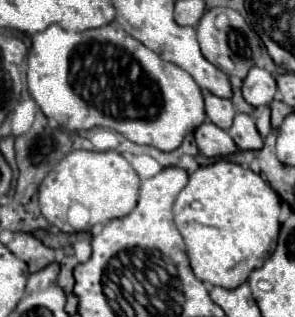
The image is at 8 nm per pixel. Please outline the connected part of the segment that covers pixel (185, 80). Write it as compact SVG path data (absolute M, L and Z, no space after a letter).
M117 21L85 33L75 33L61 25L51 25L49 29L35 33L27 59L27 91L43 115L53 117L59 127L65 127L67 131L105 127L125 135L137 145L149 145L159 151L175 151L187 133L193 133L205 121L203 91L193 77L127 35Z

